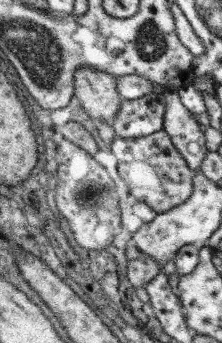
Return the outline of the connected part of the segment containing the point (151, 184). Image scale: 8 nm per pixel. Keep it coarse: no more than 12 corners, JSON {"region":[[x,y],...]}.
{"region":[[165,130],[115,137],[109,149],[129,194],[158,214],[192,192]]}

